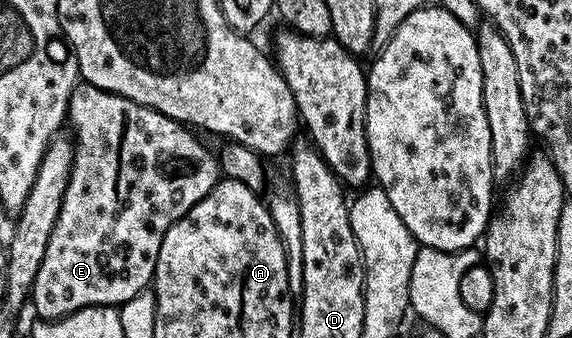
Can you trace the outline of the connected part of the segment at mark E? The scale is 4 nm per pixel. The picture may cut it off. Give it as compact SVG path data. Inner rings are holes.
M78 83L71 95L71 101L67 107L67 120L70 131L73 133L75 145L75 157L69 174L69 186L65 190L65 198L61 202L61 214L57 214L57 226L53 226L53 234L49 238L49 246L45 246L45 258L41 262L41 270L37 270L35 284L31 288L30 303L35 303L35 316L40 320L60 320L83 307L105 307L107 305L122 306L129 302L138 292L144 291L152 283L155 267L157 266L157 254L161 250L163 235L189 211L213 186L221 179L219 162L214 151L210 152L196 133L188 125L180 124L179 121L169 118L152 108L141 106L124 96L118 96L112 92L101 90L92 84Z

